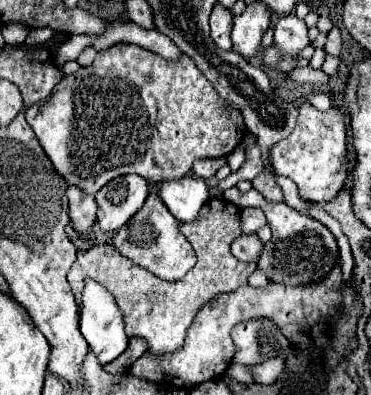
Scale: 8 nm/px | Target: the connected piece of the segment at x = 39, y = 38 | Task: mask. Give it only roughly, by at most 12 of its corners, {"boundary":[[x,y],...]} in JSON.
{"boundary":[[50,27],[30,29],[26,43],[44,45],[54,37]]}

